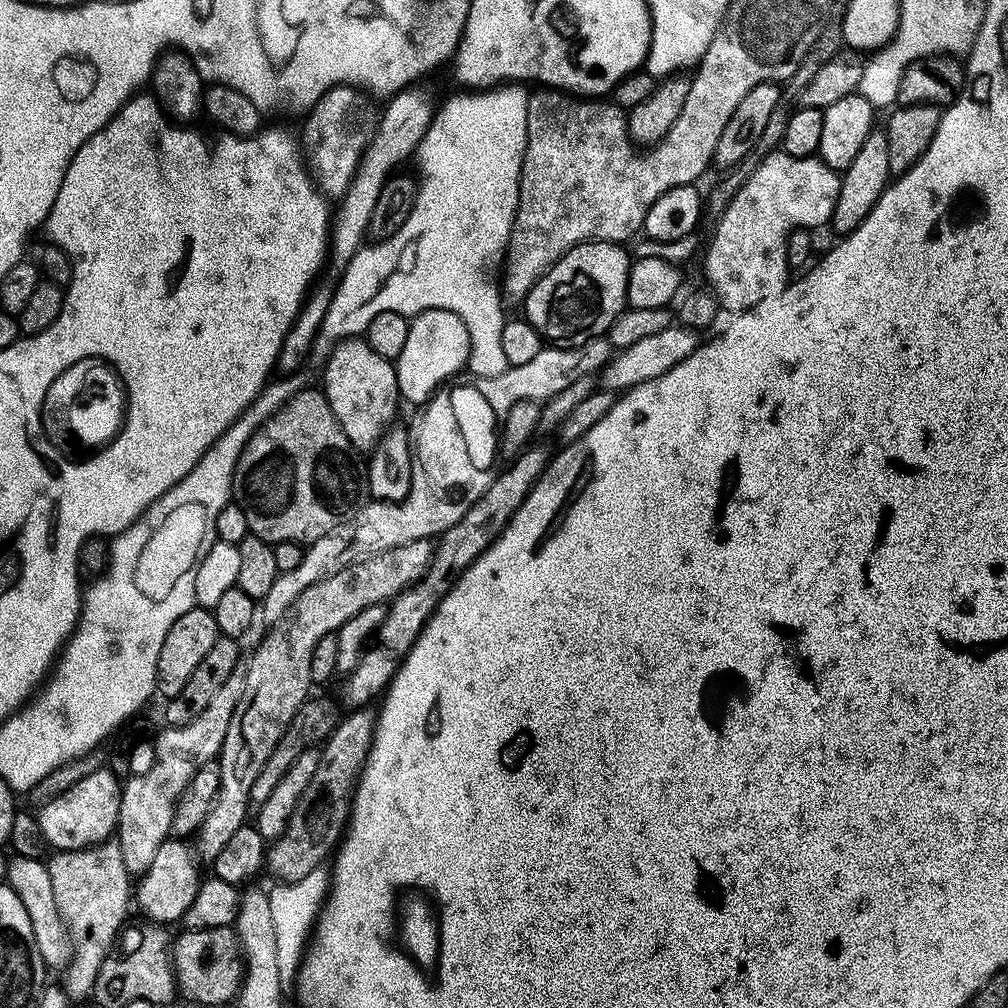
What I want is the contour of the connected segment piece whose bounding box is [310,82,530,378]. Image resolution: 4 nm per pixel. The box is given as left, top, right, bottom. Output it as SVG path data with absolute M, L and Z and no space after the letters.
M508 82L483 90L460 90L457 96L450 97L441 108L439 105L435 109L430 126L414 153L420 172L416 201L410 214L395 234L377 247L380 249L376 253L357 252L354 267L341 275L345 276L341 278L340 285L335 285L326 318L322 318L322 326L312 343L310 352L313 357L317 356L320 362L327 361L341 340L367 333L370 321L377 314L386 314L386 310L411 318L427 308L437 308L450 310L462 318L472 347L468 352L466 368L473 372L473 377L498 378L510 367L506 362L506 353L502 351L505 301L501 289L497 285L496 289L488 281L488 267L492 259L508 247L520 201L520 171L526 150L526 114L530 92L518 85Z

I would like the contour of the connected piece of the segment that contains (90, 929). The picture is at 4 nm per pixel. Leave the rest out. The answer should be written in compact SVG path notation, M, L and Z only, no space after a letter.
M115 839L95 844L93 848L56 852L47 857L46 863L54 886L54 902L58 902L60 917L72 942L72 960L63 969L62 987L69 1000L79 1002L92 996L98 970L102 970L102 962L108 960L108 953L113 951L129 919L128 904L130 908L134 884Z

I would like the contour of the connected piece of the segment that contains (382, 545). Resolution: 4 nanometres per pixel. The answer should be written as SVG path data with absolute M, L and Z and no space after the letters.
M448 386L441 387L419 412L416 429L413 427L410 432L410 494L398 504L388 500L365 503L345 524L339 524L330 534L322 534L322 538L307 545L298 570L281 572L268 595L261 600L262 622L274 624L282 620L302 590L347 564L355 564L365 556L376 556L394 546L406 546L406 542L438 538L486 494L494 475L488 459L498 452L498 417L490 402L482 398L479 387L456 388L453 392Z

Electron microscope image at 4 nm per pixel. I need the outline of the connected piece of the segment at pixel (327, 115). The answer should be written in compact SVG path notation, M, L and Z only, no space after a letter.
M337 86L332 88L312 108L307 109L304 129L298 132L298 140L302 145L302 155L313 184L328 198L339 198L348 193L350 182L360 165L360 159L368 146L368 141L376 133L378 123L378 108L361 89L351 86Z

